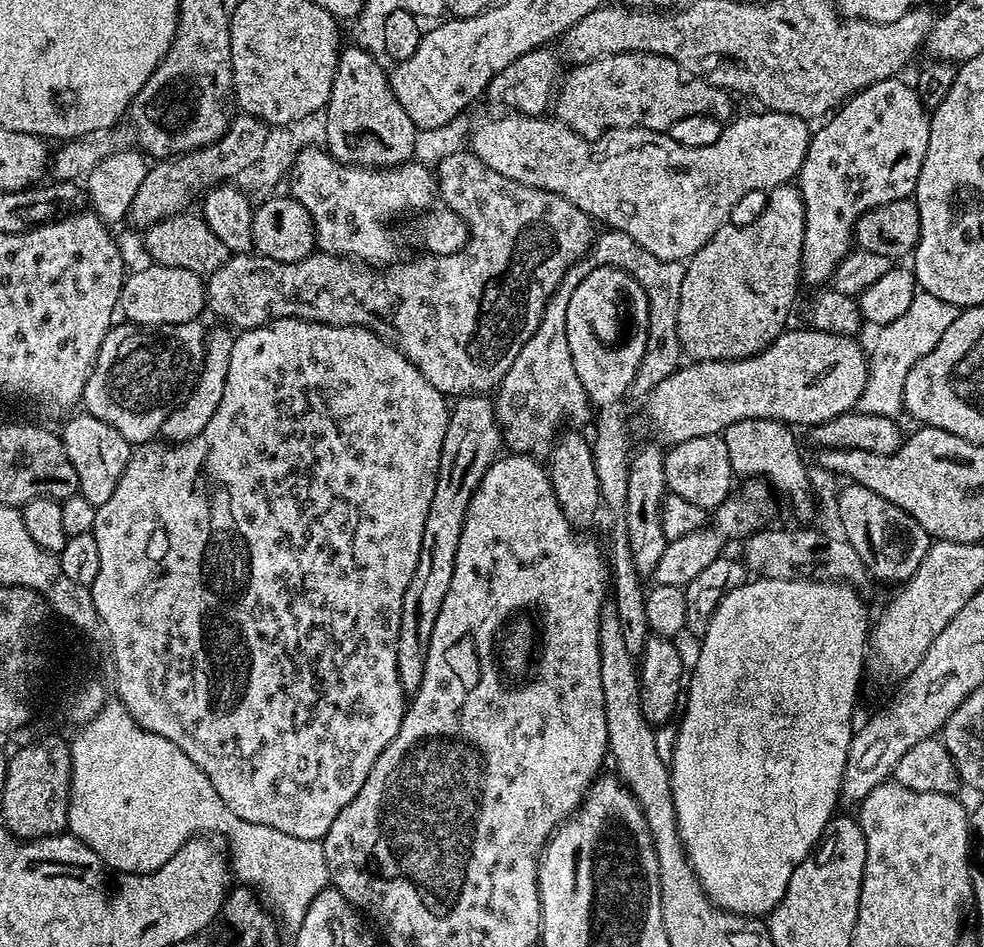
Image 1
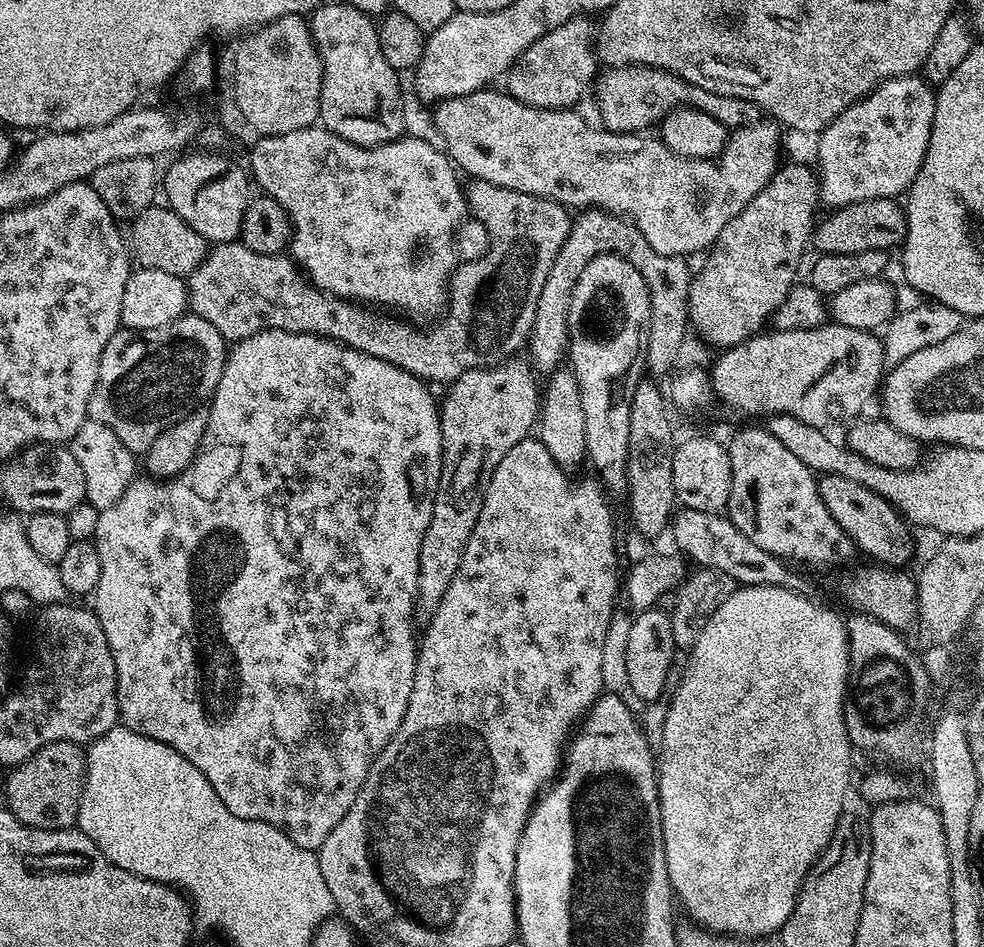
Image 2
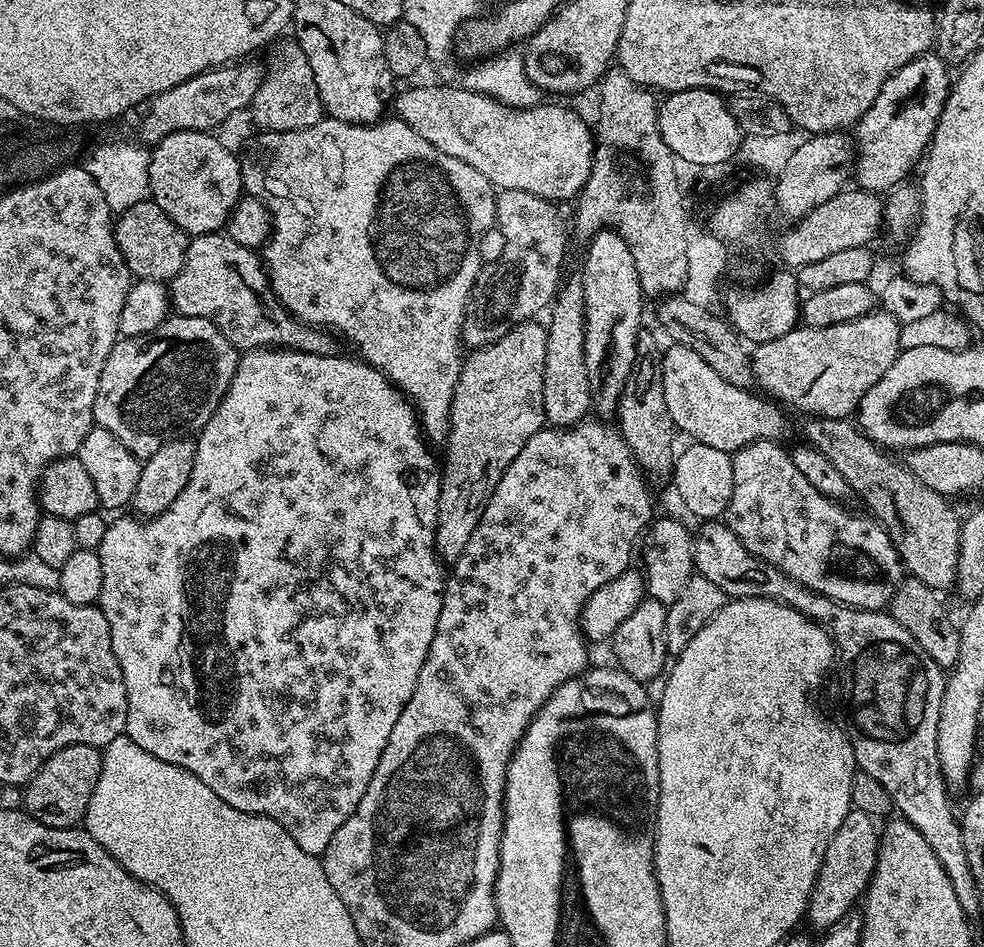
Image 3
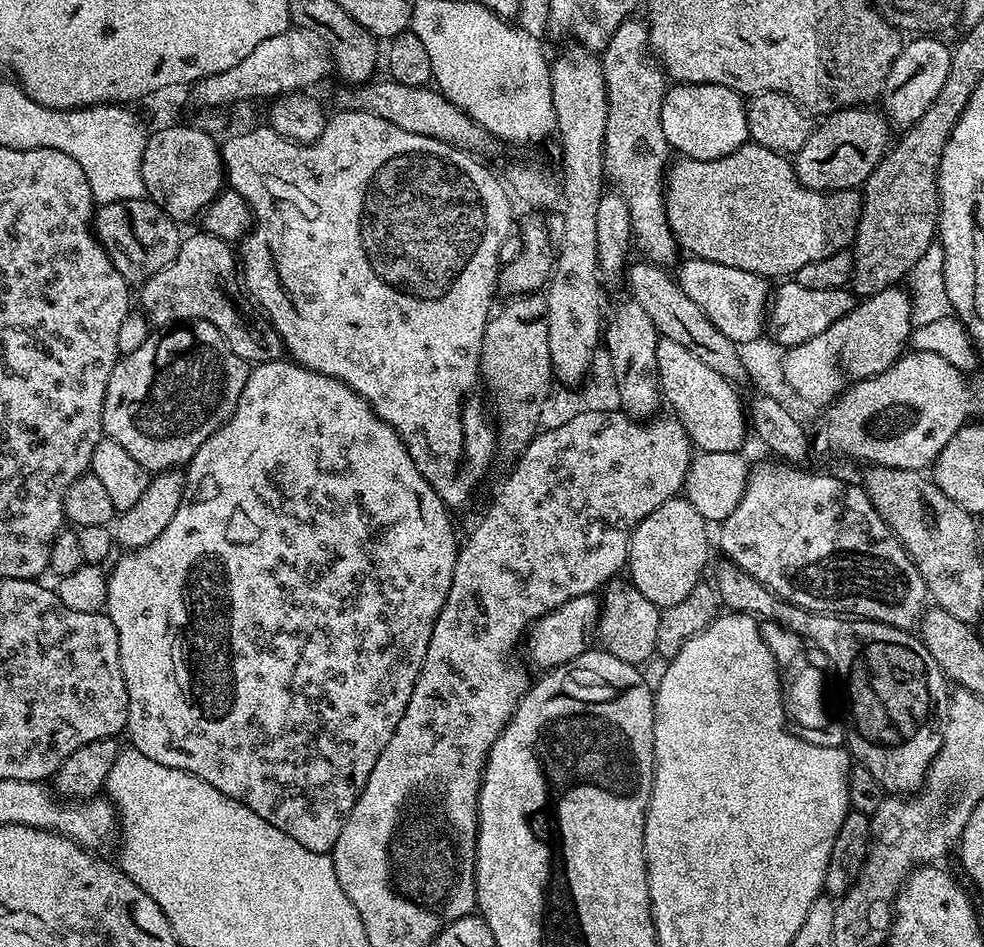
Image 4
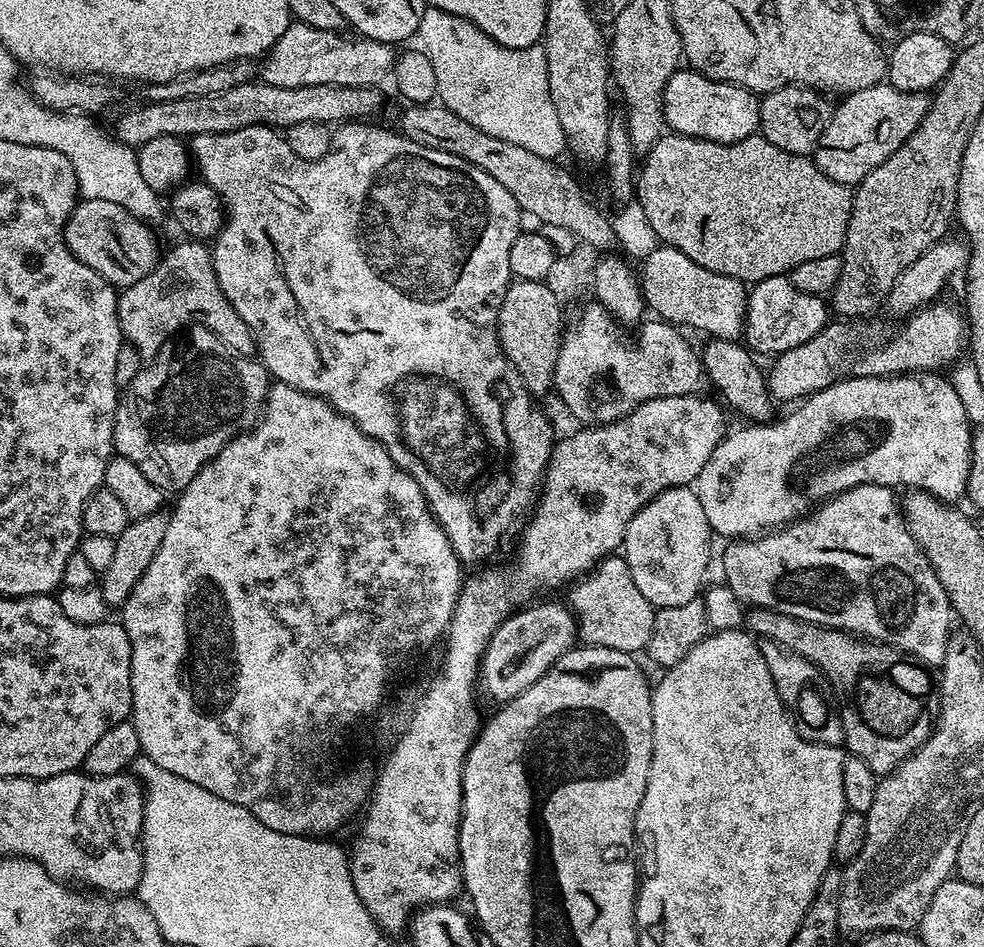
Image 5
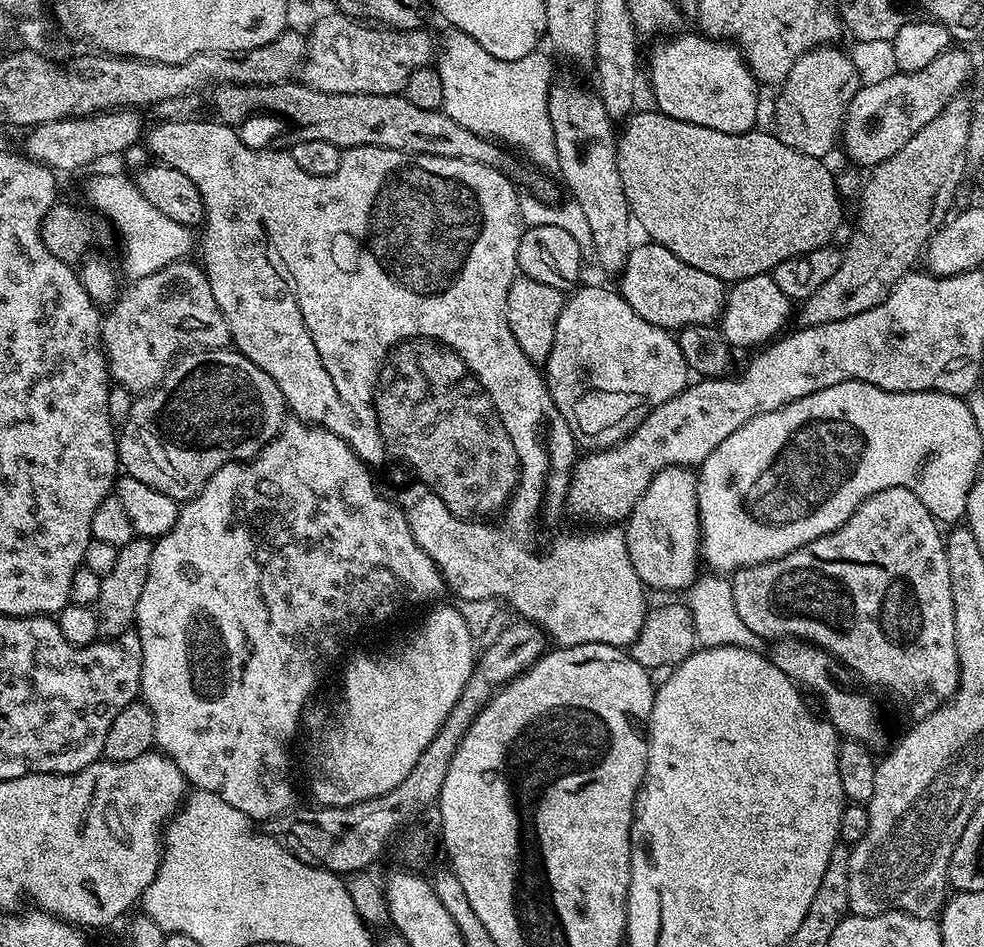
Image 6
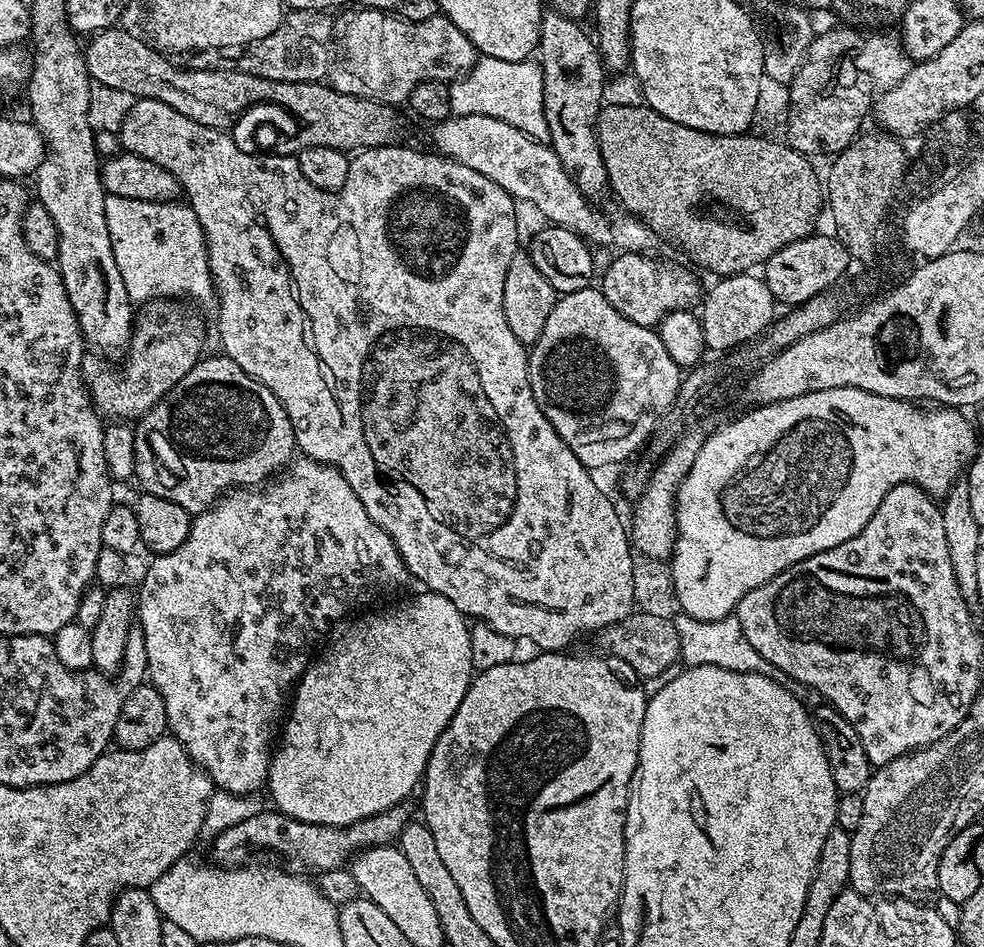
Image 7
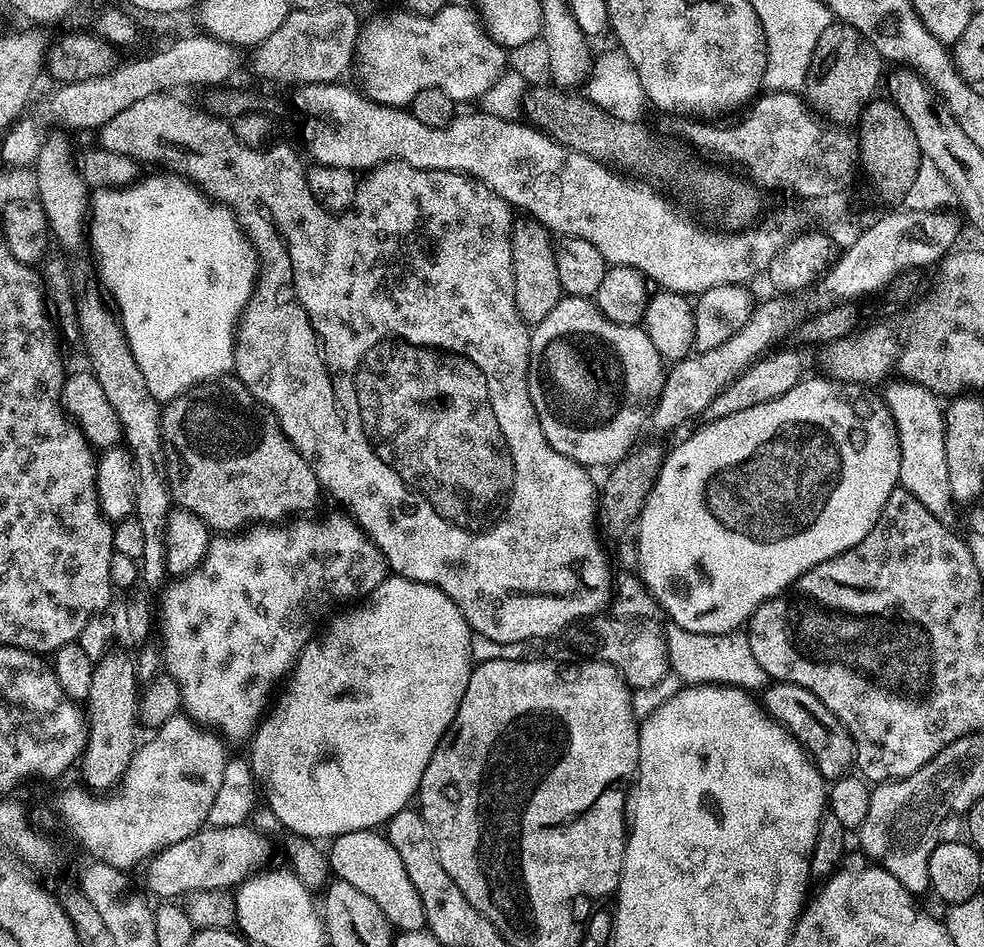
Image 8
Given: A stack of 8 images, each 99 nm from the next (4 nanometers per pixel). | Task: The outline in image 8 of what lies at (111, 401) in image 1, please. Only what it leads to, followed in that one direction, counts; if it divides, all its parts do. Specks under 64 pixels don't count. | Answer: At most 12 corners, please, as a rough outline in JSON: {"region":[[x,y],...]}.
{"region":[[241,380],[160,413],[173,501],[213,533],[322,489]]}

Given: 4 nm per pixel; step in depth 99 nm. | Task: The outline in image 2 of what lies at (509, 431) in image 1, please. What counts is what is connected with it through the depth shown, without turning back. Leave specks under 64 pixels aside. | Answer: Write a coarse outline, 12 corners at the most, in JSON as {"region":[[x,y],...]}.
{"region":[[584,210],[546,274],[526,352],[551,374],[586,262],[612,252],[646,278],[654,307],[642,360],[677,367],[694,272],[623,216]]}

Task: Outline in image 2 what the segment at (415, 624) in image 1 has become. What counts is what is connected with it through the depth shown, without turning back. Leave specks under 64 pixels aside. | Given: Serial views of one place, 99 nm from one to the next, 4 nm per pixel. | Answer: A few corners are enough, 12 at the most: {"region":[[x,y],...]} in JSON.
{"region":[[527,359],[471,368],[439,401],[442,470],[416,611],[450,590],[498,462],[537,427]]}

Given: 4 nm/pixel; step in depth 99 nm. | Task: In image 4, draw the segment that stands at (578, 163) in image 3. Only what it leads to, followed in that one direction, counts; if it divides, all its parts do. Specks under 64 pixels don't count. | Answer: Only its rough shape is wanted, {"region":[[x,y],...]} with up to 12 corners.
{"region":[[340,86],[341,112],[480,154],[490,142],[435,87]]}

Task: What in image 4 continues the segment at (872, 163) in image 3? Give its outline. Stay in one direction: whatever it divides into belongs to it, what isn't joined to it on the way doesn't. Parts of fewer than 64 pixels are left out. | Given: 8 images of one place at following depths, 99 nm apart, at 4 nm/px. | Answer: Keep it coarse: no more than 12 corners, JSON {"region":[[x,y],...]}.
{"region":[[924,34],[903,45],[882,112],[907,130],[950,74],[952,48]]}

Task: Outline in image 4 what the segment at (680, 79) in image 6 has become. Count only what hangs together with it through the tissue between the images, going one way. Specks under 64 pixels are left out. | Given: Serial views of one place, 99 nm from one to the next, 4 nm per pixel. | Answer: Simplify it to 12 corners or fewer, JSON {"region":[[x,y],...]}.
{"region":[[673,83],[662,134],[689,160],[750,140],[741,93]]}

